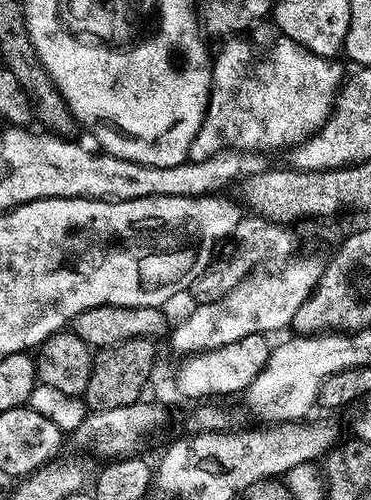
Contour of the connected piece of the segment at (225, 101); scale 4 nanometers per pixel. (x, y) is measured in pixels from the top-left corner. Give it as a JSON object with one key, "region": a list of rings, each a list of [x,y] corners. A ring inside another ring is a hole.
{"region":[[[271,22],[256,23],[250,30],[224,39],[222,44],[223,49],[217,54],[214,53],[213,56],[211,66],[211,100],[207,104],[207,113],[201,122],[201,130],[197,130],[197,134],[191,143],[190,159],[204,160],[205,158],[213,158],[213,154],[228,150],[234,150],[240,154],[246,154],[246,152],[279,152],[282,148],[291,150],[300,144],[304,144],[310,136],[314,136],[323,127],[324,122],[331,116],[331,109],[335,103],[336,95],[345,80],[345,71],[343,72],[342,66],[338,64],[340,62],[338,59],[318,56],[309,50],[305,50],[305,46],[293,42],[293,38],[289,38]]]}

